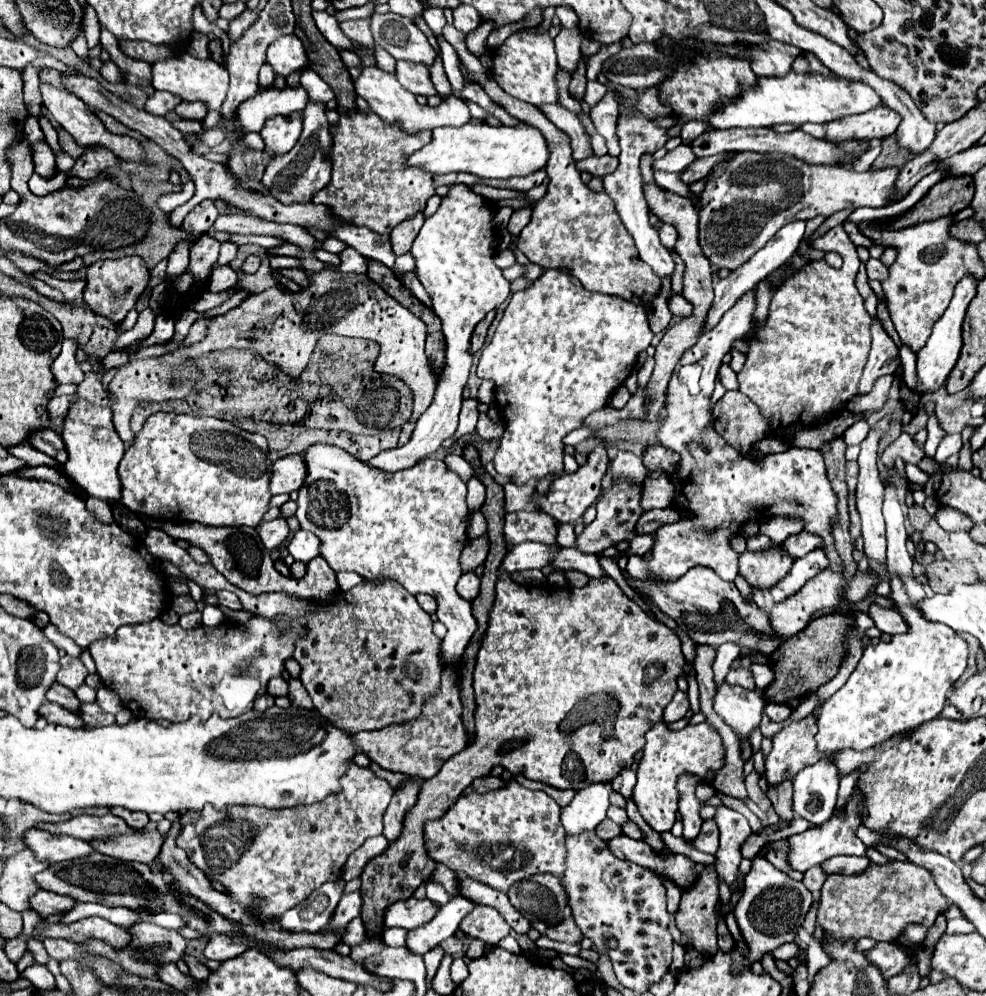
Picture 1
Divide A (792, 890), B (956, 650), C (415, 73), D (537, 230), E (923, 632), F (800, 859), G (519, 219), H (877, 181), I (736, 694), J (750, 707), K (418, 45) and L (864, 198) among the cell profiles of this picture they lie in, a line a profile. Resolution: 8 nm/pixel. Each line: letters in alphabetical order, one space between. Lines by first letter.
A
B E
C
D
F
G
H L
I J
K

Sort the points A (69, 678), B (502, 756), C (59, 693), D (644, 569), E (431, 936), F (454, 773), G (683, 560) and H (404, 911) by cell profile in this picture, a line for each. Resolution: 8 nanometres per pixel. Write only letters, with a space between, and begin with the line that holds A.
A
B F
C
D G
E
H

